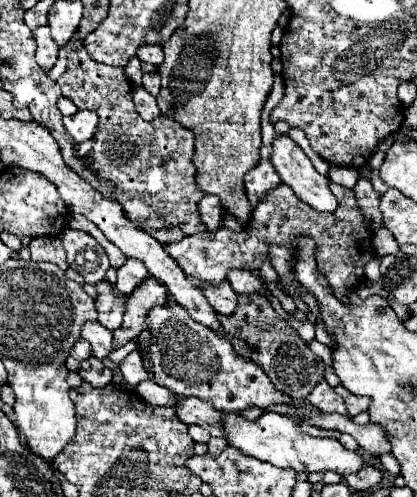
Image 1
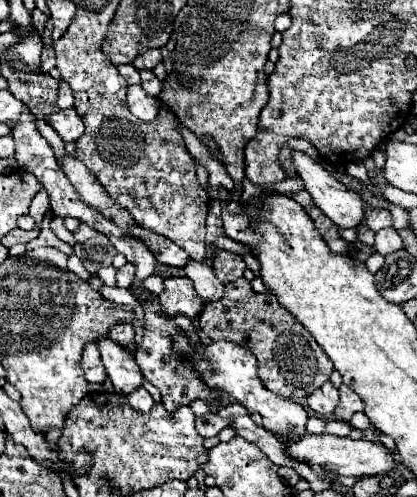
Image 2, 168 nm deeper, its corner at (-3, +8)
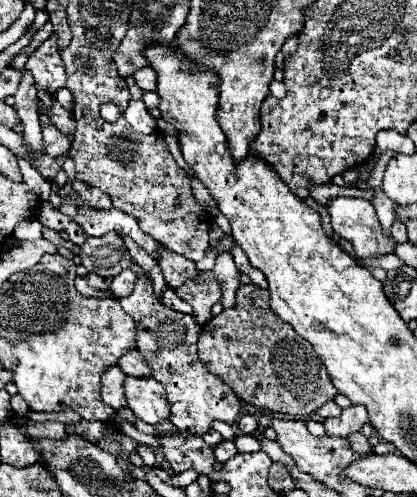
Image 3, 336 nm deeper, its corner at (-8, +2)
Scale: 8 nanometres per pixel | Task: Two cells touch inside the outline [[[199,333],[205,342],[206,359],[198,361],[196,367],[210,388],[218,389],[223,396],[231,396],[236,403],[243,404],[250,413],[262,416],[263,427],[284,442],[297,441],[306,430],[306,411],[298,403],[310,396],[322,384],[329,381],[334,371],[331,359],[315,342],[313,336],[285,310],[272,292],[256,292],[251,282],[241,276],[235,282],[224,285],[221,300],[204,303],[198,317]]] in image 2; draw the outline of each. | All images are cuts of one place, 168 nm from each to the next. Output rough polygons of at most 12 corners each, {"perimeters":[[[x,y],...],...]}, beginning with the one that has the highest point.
{"perimeters":[[[241,276],[204,303],[199,333],[255,356],[259,380],[299,402],[331,359],[272,292]],[[227,341],[205,342],[196,367],[284,442],[306,430],[306,411],[259,380],[255,356]]]}

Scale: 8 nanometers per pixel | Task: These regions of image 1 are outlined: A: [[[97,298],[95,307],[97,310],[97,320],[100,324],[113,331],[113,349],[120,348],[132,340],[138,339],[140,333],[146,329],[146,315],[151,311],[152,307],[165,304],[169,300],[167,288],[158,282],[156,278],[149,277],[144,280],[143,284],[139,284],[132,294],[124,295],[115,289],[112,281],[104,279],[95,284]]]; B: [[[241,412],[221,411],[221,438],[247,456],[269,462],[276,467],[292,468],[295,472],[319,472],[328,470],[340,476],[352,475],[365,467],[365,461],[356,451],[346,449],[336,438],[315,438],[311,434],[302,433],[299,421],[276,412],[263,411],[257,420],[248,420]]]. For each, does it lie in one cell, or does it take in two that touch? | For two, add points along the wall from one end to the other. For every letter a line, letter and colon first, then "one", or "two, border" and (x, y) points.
A: two, border (129, 295), (121, 324), (113, 331)
B: one

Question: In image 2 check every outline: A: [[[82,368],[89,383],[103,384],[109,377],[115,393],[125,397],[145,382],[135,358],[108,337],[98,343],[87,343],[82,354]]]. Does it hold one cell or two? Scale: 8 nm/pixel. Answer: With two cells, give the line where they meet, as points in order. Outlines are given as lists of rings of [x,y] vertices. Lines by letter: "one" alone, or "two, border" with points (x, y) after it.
A: two, border (96, 343), (95, 345), (100, 353), (103, 367), (108, 376)

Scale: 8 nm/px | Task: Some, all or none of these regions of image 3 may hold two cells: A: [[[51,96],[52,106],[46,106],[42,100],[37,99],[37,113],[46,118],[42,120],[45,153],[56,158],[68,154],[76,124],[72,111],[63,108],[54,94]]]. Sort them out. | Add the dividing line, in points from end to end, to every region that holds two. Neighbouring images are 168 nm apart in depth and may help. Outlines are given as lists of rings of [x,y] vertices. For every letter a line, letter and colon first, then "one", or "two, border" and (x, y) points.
A: two, border (45, 119), (59, 128), (72, 135)

